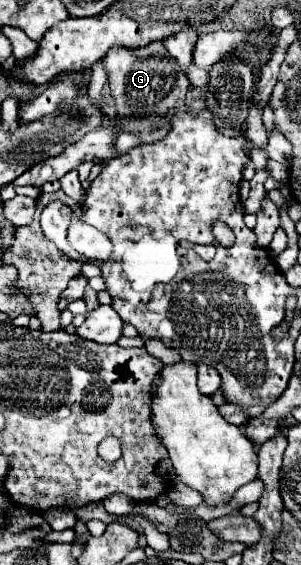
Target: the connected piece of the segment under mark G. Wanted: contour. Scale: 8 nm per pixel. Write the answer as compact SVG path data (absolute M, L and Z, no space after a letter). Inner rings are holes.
M160 42L148 44L140 50L116 48L104 56L104 66L108 74L110 94L114 98L120 118L142 118L150 114L164 114L170 108L178 110L186 106L186 96L190 82L178 62L164 50Z

